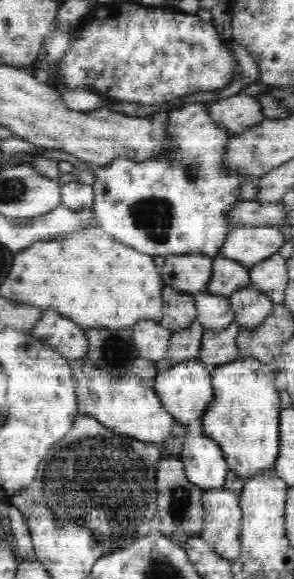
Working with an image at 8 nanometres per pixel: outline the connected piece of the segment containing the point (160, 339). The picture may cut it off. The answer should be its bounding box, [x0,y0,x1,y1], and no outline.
[131,320,171,363]

